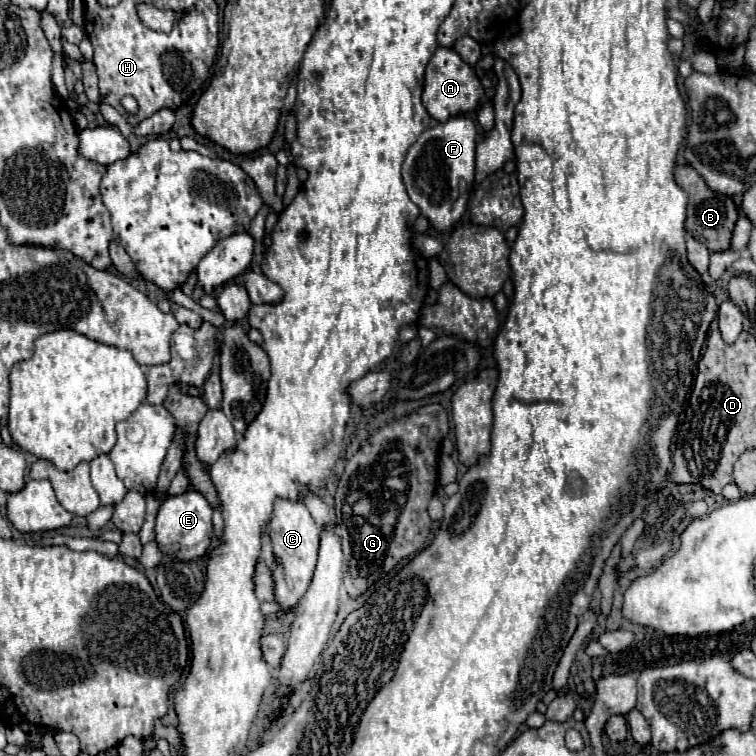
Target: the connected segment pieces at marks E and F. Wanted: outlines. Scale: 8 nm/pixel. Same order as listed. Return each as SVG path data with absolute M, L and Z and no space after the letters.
M190 489L176 497L166 497L156 517L156 541L162 553L176 555L182 561L194 561L204 557L212 547L212 505L196 489Z
M452 117L446 123L428 127L418 137L418 141L406 151L406 157L402 163L402 181L404 181L406 193L412 199L412 203L418 205L422 217L426 217L438 233L448 231L466 211L466 203L470 195L468 185L472 185L472 179L474 179L474 155L476 155L476 125L468 117Z

